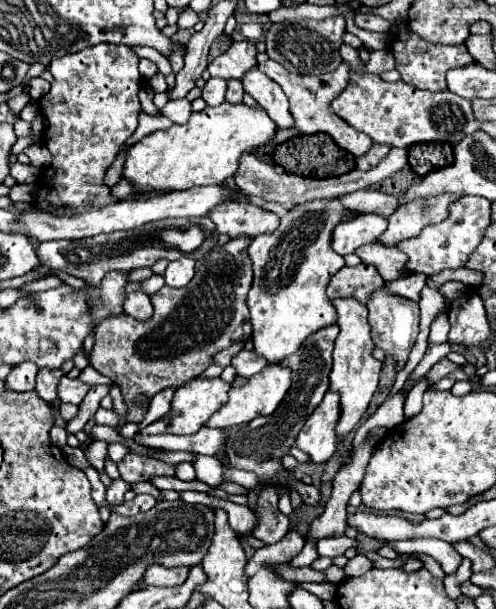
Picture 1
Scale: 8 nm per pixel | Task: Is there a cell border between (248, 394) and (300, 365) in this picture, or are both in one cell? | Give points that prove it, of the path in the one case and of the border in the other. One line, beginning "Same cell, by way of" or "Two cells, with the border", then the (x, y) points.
Two cells, with the border (275, 411), (281, 406), (282, 400), (285, 400), (290, 386), (293, 386), (292, 371), (290, 367), (285, 367), (282, 363)

